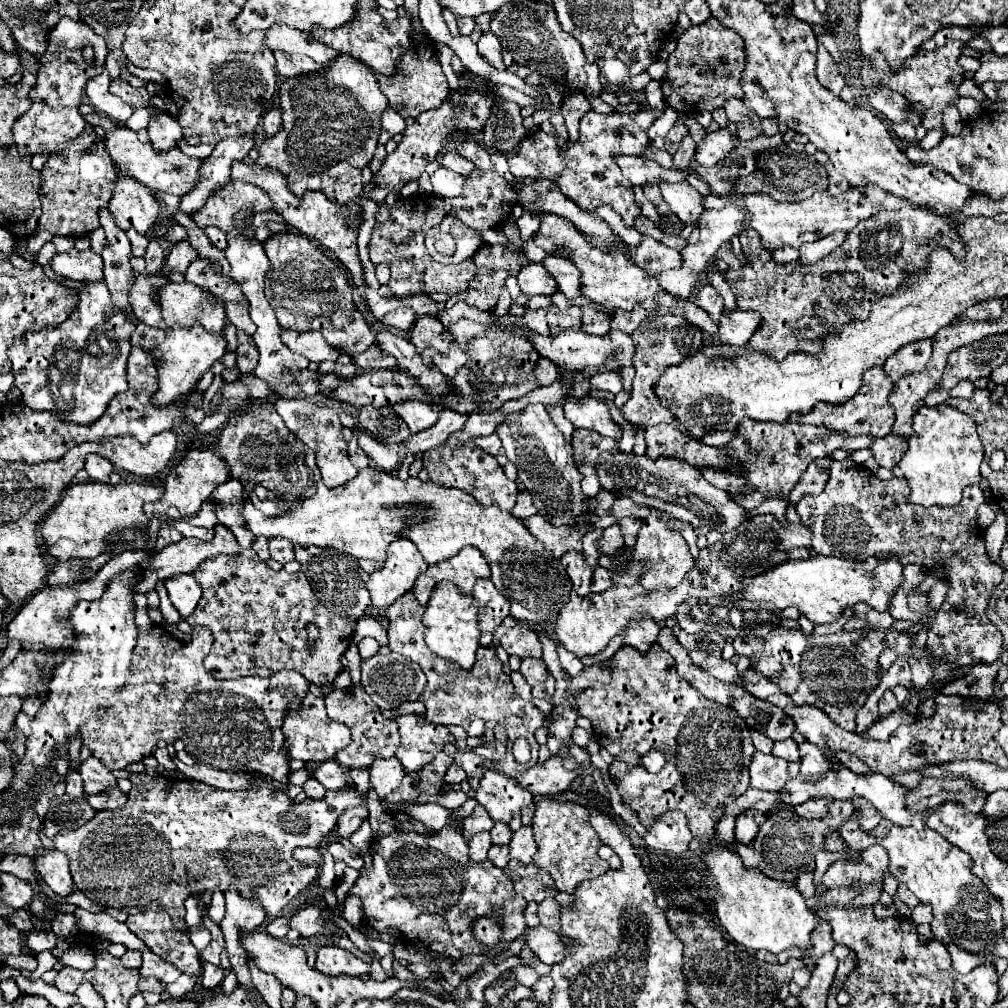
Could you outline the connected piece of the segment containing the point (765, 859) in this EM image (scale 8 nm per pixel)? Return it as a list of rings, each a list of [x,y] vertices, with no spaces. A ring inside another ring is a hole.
[[[779,808],[767,814],[753,844],[737,844],[737,854],[745,866],[753,866],[773,880],[795,884],[801,872],[811,872],[815,868],[815,854],[823,848],[827,836],[829,826],[825,820],[805,820],[791,808]]]

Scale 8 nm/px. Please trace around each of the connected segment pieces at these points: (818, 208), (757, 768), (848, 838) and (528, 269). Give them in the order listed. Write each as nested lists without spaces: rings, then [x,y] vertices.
[[[867,186],[867,188],[849,188],[841,192],[839,196],[829,196],[829,192],[815,192],[809,200],[803,202],[775,202],[769,194],[749,194],[743,198],[745,206],[751,214],[751,226],[759,232],[763,246],[767,250],[783,248],[785,244],[791,248],[799,248],[803,242],[813,242],[823,236],[829,236],[837,230],[849,232],[851,228],[857,226],[859,220],[869,218],[871,214],[877,212],[879,204],[885,204],[885,208],[903,208],[903,206],[913,206],[907,200],[895,198],[889,192],[879,190],[877,186]]]
[[[755,752],[749,770],[751,770],[751,788],[757,788],[757,790],[777,792],[785,786],[789,778],[787,762],[773,754]]]
[[[847,820],[841,828],[839,828],[839,834],[841,838],[845,840],[845,844],[849,848],[857,848],[857,850],[863,850],[863,848],[869,848],[875,844],[875,838],[865,832],[857,820]]]
[[[533,262],[521,268],[521,272],[517,274],[517,282],[527,298],[533,298],[535,294],[551,296],[557,290],[557,282],[553,280],[553,276],[549,276],[541,264]]]

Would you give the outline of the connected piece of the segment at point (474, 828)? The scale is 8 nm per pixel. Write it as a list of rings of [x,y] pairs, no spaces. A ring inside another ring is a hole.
[[[477,804],[469,818],[465,818],[463,836],[465,836],[465,840],[469,840],[469,838],[471,838],[473,834],[477,834],[477,832],[487,832],[487,830],[491,830],[493,824],[495,824],[495,822],[493,822],[491,816],[485,812],[485,808],[483,808],[481,804]]]

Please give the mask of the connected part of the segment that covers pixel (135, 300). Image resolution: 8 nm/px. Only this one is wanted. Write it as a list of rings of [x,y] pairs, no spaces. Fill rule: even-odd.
[[[135,274],[135,284],[129,292],[129,302],[135,310],[135,316],[147,326],[167,330],[165,320],[161,320],[161,308],[157,308],[157,296],[153,296],[155,288],[169,284],[167,276],[153,274]]]

